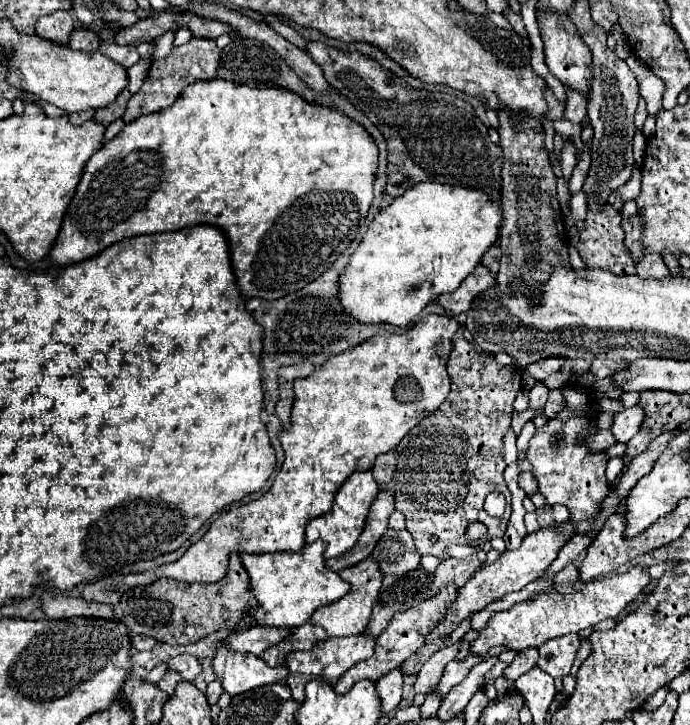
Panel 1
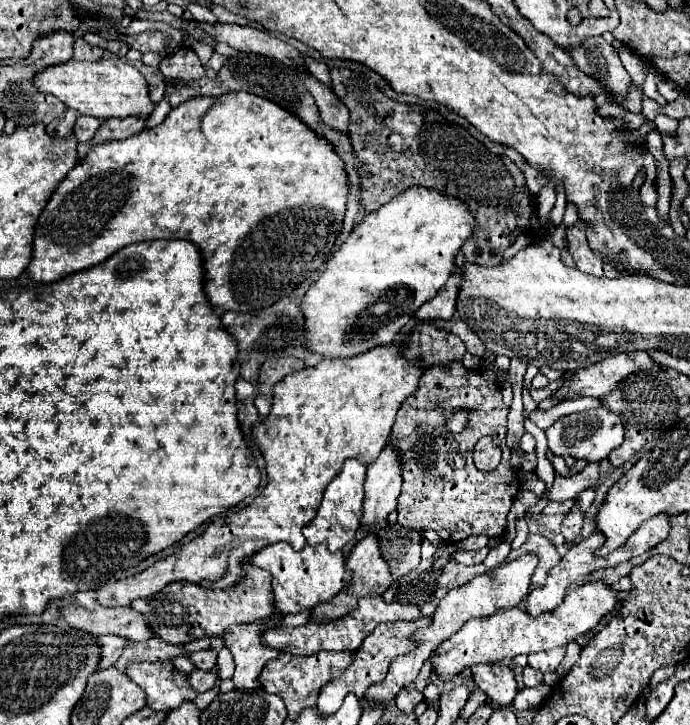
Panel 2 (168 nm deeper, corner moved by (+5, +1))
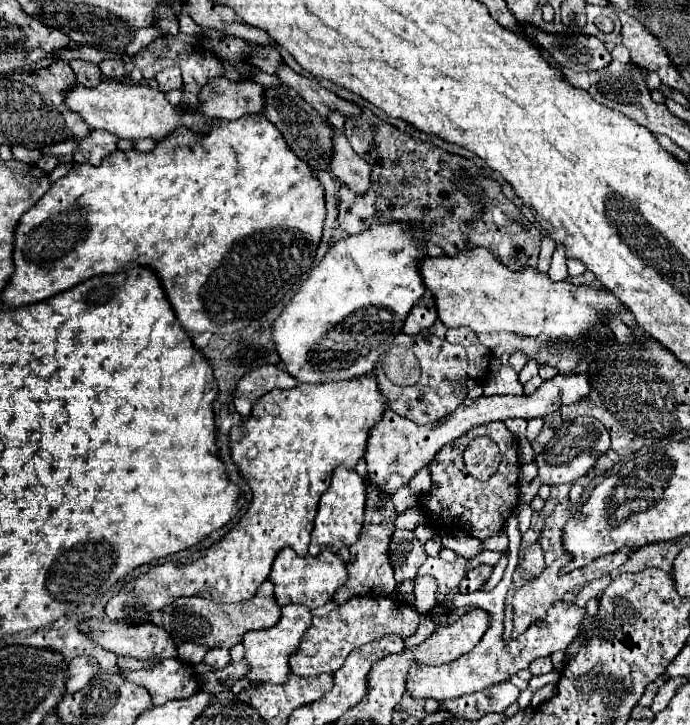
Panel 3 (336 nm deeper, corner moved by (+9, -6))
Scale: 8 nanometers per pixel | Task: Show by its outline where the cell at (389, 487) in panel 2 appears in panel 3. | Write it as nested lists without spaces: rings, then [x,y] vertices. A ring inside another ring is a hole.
[[[556,375],[550,381],[544,381],[532,395],[494,395],[494,397],[478,397],[478,399],[464,399],[464,403],[452,411],[452,415],[446,415],[440,419],[440,423],[428,423],[424,427],[396,415],[392,409],[382,413],[382,419],[370,429],[368,435],[368,449],[366,449],[366,463],[368,463],[368,477],[386,493],[396,493],[398,487],[406,485],[418,469],[428,465],[434,455],[448,443],[456,441],[464,433],[468,433],[476,425],[486,425],[490,421],[508,419],[508,417],[546,417],[558,411],[562,405],[578,403],[580,397],[588,395],[588,377],[586,375]]]

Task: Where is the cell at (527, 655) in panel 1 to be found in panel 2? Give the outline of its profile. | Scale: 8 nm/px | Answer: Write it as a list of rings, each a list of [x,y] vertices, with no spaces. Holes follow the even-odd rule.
[[[476,664],[472,668],[474,682],[490,696],[494,704],[506,706],[516,696],[516,676],[512,668],[500,664]]]

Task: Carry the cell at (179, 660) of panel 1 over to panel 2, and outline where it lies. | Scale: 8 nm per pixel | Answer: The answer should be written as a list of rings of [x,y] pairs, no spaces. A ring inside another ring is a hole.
[[[202,650],[202,652],[192,652],[188,654],[190,662],[198,670],[212,670],[216,666],[216,652],[214,650]]]

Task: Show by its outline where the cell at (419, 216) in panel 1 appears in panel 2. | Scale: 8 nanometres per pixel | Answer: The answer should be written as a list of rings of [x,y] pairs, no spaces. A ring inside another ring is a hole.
[[[410,186],[406,192],[402,192],[400,196],[396,196],[394,200],[390,200],[388,204],[384,204],[380,210],[366,214],[362,218],[362,222],[352,230],[352,234],[348,236],[348,240],[334,252],[334,256],[328,262],[324,274],[310,286],[310,290],[304,296],[302,308],[304,308],[304,316],[306,316],[308,348],[312,348],[314,352],[322,354],[324,358],[350,358],[350,356],[362,354],[362,352],[366,352],[366,350],[370,350],[374,346],[386,346],[386,344],[390,344],[394,340],[394,336],[408,324],[408,320],[414,316],[414,312],[424,302],[428,302],[446,284],[446,280],[454,274],[454,270],[456,270],[456,254],[464,246],[464,242],[468,242],[474,236],[474,226],[476,226],[474,214],[470,212],[470,208],[462,200],[446,196],[446,194],[440,194],[438,190],[422,188],[422,186]]]

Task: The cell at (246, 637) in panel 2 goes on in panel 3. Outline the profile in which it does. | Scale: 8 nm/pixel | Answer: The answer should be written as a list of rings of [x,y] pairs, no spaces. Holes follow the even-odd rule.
[[[284,605],[282,607],[282,619],[276,623],[276,627],[270,627],[270,631],[250,631],[244,635],[244,659],[250,663],[248,679],[264,681],[264,683],[284,683],[290,675],[290,655],[298,649],[304,633],[310,629],[312,613],[308,607],[300,605]]]

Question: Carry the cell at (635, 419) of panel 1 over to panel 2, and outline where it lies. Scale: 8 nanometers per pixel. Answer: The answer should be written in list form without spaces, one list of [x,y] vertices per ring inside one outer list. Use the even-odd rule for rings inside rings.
[[[600,406],[594,410],[562,416],[550,428],[546,428],[546,438],[548,438],[548,448],[556,456],[564,458],[574,456],[576,460],[586,458],[590,462],[600,462],[608,458],[608,454],[624,442],[624,424],[608,406]]]

